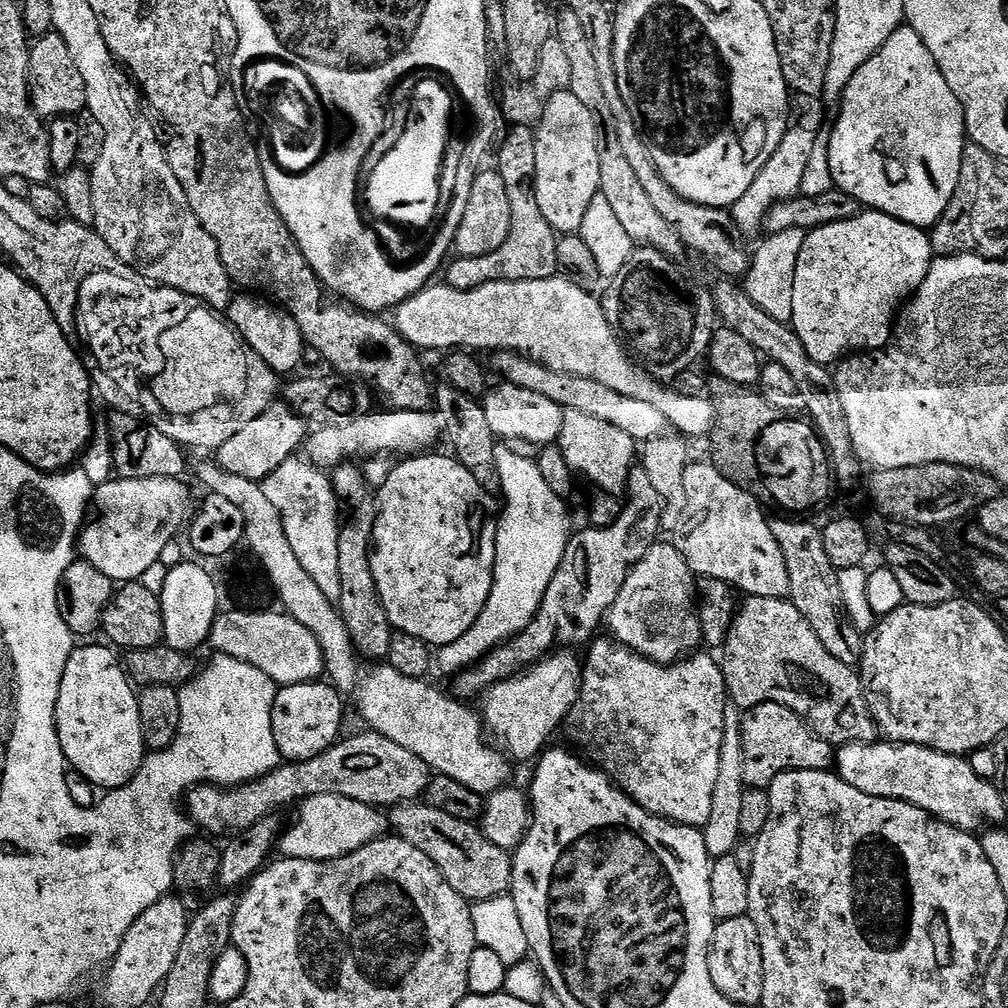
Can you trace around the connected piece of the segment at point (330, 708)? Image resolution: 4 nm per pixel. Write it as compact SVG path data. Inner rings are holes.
M311 680L305 684L285 684L277 691L272 707L274 742L288 762L318 758L341 739L345 697L328 682Z

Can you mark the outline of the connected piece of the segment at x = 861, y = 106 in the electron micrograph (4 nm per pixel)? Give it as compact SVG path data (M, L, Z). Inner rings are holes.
M907 26L896 28L894 34L890 34L890 38L886 38L883 46L856 71L854 78L850 78L844 95L840 98L838 115L840 117L837 118L836 125L832 128L832 136L827 137L833 185L853 196L865 209L885 212L886 215L893 216L896 220L913 224L915 228L928 230L932 225L937 224L958 186L958 178L962 170L962 154L966 143L966 125L964 111L958 98L954 98L954 90L950 90L950 86L946 86L946 78L942 78L942 74L938 70L938 62L934 62L934 54L930 54L930 50L926 50L926 42L922 42L922 38L918 38L918 34L913 28Z

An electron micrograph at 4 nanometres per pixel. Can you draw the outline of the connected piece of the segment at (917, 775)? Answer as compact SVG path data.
M891 742L842 744L834 752L834 771L862 794L910 802L964 832L999 825L1006 812L999 788L991 780L978 778L965 757L942 754L926 746Z

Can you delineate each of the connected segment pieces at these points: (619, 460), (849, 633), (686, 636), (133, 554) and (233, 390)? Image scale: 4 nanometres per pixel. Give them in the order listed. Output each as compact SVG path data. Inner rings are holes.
M565 411L558 447L562 450L573 473L577 477L585 476L593 484L593 489L607 492L610 496L623 497L625 495L628 487L628 475L638 460L638 444L637 441L630 438L630 434L622 434L622 430L618 430L618 426L610 426L610 422L598 422L586 414Z
M808 518L769 519L768 525L774 538L782 546L782 558L786 558L786 570L790 570L790 590L788 596L792 604L802 610L802 618L810 622L814 634L818 634L822 646L838 658L838 662L859 665L864 653L864 636L846 619L842 590L838 586L840 573L826 555L822 546L822 531L808 521Z
M658 542L648 551L646 558L632 565L614 606L610 606L606 628L613 632L609 633L616 643L625 644L631 652L637 652L640 656L665 666L671 666L685 659L699 649L696 647L701 647L704 635L698 611L698 580L690 570L684 555L676 549L675 543Z
M180 478L111 479L95 485L90 505L92 513L80 533L78 548L90 566L102 570L113 582L140 582L159 562L176 531L185 527L188 488Z
M211 308L196 312L196 316L191 316L181 328L166 333L168 372L162 372L156 396L160 396L172 412L196 412L196 408L204 408L204 404L212 404L212 400L220 400L220 396L240 396L240 392L244 392L244 356L240 356L243 345L244 341L223 315Z

